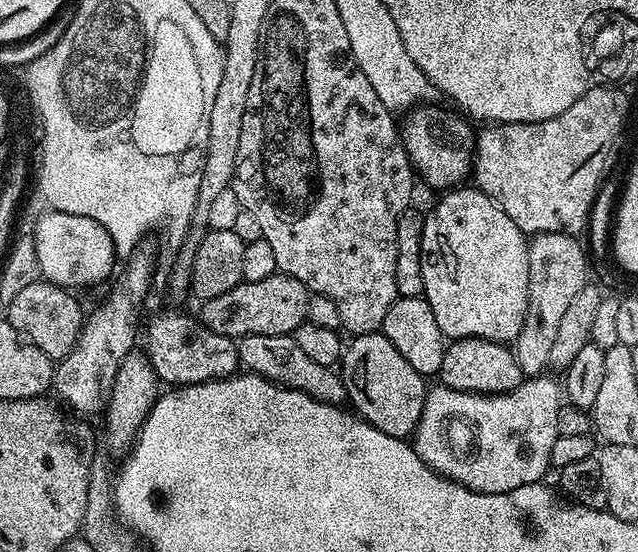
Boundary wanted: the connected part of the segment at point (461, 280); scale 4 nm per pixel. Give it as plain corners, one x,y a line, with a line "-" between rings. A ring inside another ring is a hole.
457,186
452,190
446,191
445,196
430,212
425,216
425,225
423,226
423,246
421,247
421,265
423,266
423,295
425,300
431,306
431,314
435,314
435,322
439,322
439,330
443,330
443,334
450,341
466,340
467,338
479,338
480,340
490,340
491,342
499,342
500,344
508,345
510,342
516,341
519,330
523,330
523,318
527,318
527,306
529,305
529,246
527,243
526,233
519,230
519,226
515,226
515,222
511,222
511,218
507,218
507,214
503,214
503,210
498,206
493,199
487,194
483,194
481,189
476,186

